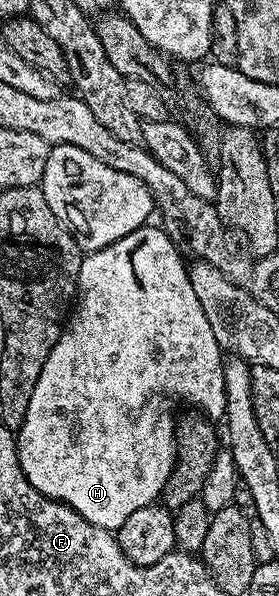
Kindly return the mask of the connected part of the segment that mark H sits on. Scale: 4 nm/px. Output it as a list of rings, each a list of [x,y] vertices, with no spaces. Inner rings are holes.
[[[147,225],[128,233],[128,237],[120,237],[120,241],[104,249],[83,254],[76,288],[80,298],[68,322],[63,326],[62,335],[56,341],[52,353],[48,353],[48,361],[44,361],[44,369],[40,369],[40,381],[36,381],[32,401],[28,401],[28,413],[24,417],[22,426],[16,431],[18,460],[27,481],[42,495],[57,499],[59,503],[67,503],[76,513],[80,513],[80,517],[84,517],[92,525],[103,527],[106,531],[117,532],[118,528],[124,525],[124,521],[128,521],[128,517],[136,513],[136,509],[144,509],[161,496],[174,468],[176,422],[174,410],[181,403],[191,403],[194,406],[191,408],[200,409],[201,414],[211,421],[221,420],[226,414],[222,368],[224,352],[219,347],[216,337],[212,337],[212,325],[208,325],[208,317],[204,317],[204,309],[200,309],[200,300],[196,298],[196,292],[192,289],[187,264],[185,262],[182,264],[182,255],[173,242],[177,243],[161,226]]]

